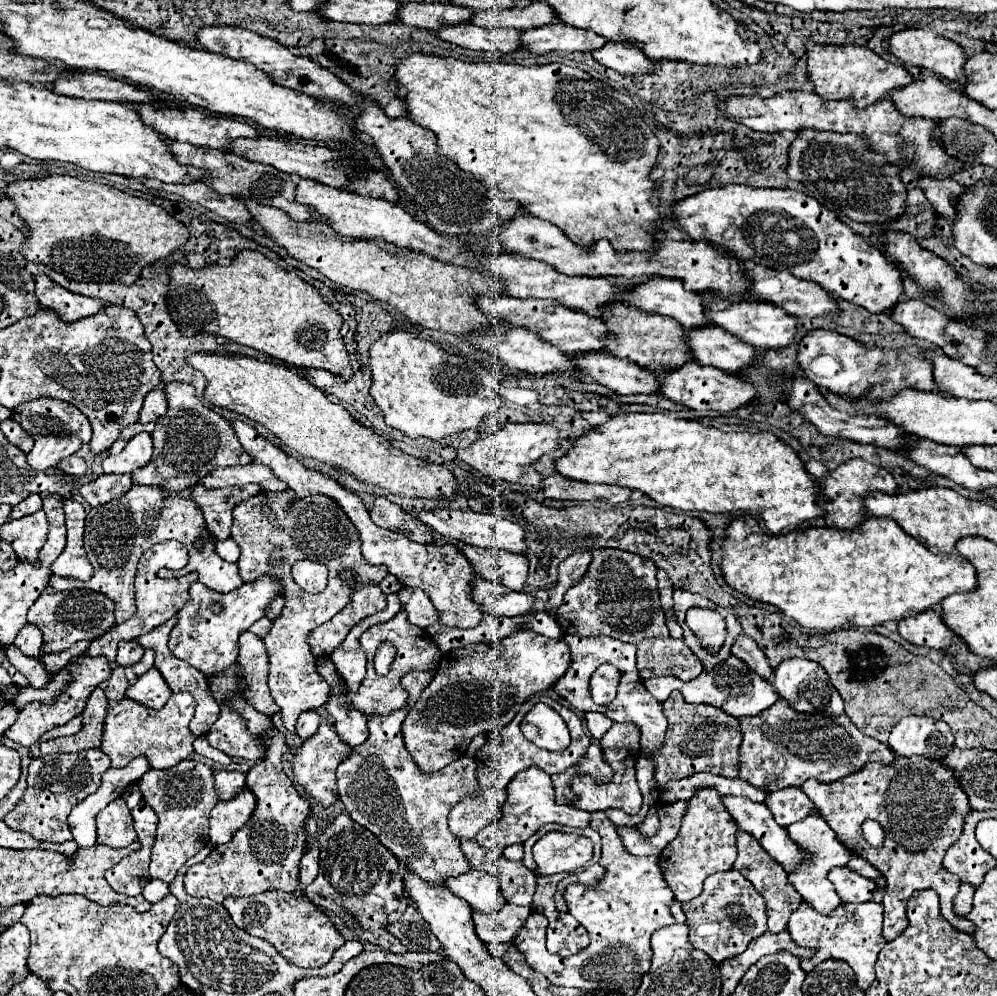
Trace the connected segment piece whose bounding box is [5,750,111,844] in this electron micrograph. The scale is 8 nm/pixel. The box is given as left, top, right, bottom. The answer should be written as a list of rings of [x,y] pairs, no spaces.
[[[81,750],[77,754],[53,754],[35,758],[27,772],[25,796],[17,802],[17,808],[5,816],[5,824],[11,830],[27,832],[35,840],[45,842],[67,842],[71,830],[67,816],[75,804],[85,800],[101,784],[101,774],[111,766],[111,760],[101,750]]]

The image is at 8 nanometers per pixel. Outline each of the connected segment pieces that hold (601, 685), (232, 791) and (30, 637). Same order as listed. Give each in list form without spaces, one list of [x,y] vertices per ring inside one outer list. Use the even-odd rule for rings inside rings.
[[[602,664],[591,676],[591,696],[595,704],[609,704],[615,698],[619,684],[618,669],[610,664]]]
[[[227,770],[215,772],[215,790],[219,800],[231,800],[237,792],[241,792],[241,788],[245,788],[245,774]]]
[[[25,624],[23,632],[19,632],[19,636],[15,638],[15,646],[31,658],[41,656],[41,634],[39,630],[35,630],[31,624]]]

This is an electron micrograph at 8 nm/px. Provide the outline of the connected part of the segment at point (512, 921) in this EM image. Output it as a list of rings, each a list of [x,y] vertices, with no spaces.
[[[505,904],[503,910],[497,914],[473,912],[475,932],[485,944],[511,942],[515,934],[523,928],[529,914],[531,914],[531,908],[515,906],[515,904]]]

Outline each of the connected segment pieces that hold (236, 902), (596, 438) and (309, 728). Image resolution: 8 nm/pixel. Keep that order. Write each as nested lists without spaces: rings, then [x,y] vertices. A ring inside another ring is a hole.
[[[269,890],[249,898],[225,898],[223,906],[239,928],[271,942],[281,952],[281,956],[303,968],[317,968],[327,964],[333,952],[345,942],[331,918],[305,896]]]
[[[617,414],[575,438],[571,450],[555,460],[555,470],[579,482],[603,482],[641,490],[657,504],[683,512],[745,512],[761,518],[771,534],[825,514],[817,504],[819,486],[807,474],[799,456],[773,434],[759,432],[755,426],[705,426],[695,420],[675,420],[667,414]]]
[[[305,710],[301,712],[297,724],[295,724],[295,732],[305,740],[305,738],[311,738],[315,732],[317,732],[317,726],[319,726],[319,720],[321,716],[315,712],[315,710]]]

